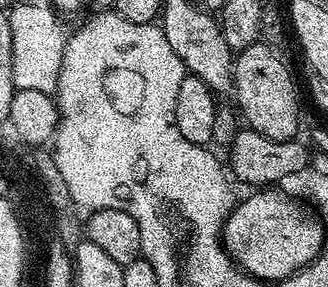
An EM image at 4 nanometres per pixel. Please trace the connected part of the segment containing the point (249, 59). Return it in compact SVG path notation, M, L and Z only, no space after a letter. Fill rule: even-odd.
M266 41L249 45L244 51L238 52L233 59L233 96L239 102L237 111L244 119L246 126L277 142L289 142L299 134L299 91L295 88L295 75L289 64L283 60L283 55L275 47L270 47Z

